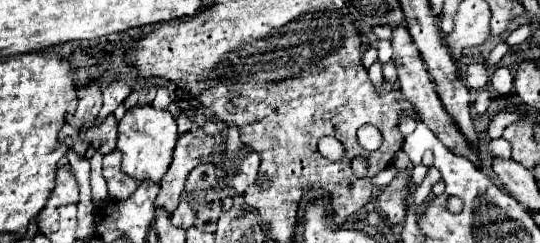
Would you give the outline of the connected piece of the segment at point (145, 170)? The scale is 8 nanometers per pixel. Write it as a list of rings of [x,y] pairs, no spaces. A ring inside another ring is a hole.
[[[151,105],[127,111],[119,123],[119,135],[117,135],[117,151],[121,151],[123,155],[121,171],[133,177],[135,181],[151,179],[153,183],[161,183],[161,177],[171,165],[177,139],[179,139],[177,123],[169,111],[159,111]]]

